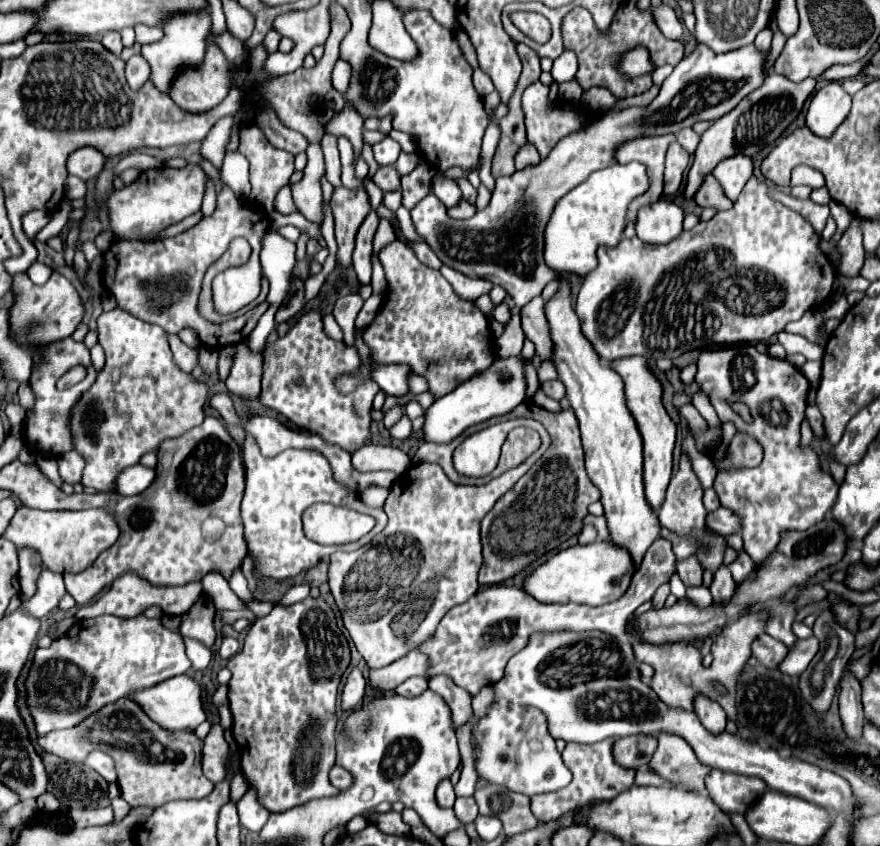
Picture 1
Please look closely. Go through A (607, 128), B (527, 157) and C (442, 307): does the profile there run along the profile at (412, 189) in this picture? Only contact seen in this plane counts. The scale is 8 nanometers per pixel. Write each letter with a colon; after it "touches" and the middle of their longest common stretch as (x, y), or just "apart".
A: touches (420, 201)
B: apart
C: apart

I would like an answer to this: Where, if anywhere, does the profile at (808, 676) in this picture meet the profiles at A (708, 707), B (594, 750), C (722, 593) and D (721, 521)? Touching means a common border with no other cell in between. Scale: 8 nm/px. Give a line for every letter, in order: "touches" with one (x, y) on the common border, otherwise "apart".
A: apart
B: apart
C: apart
D: apart

